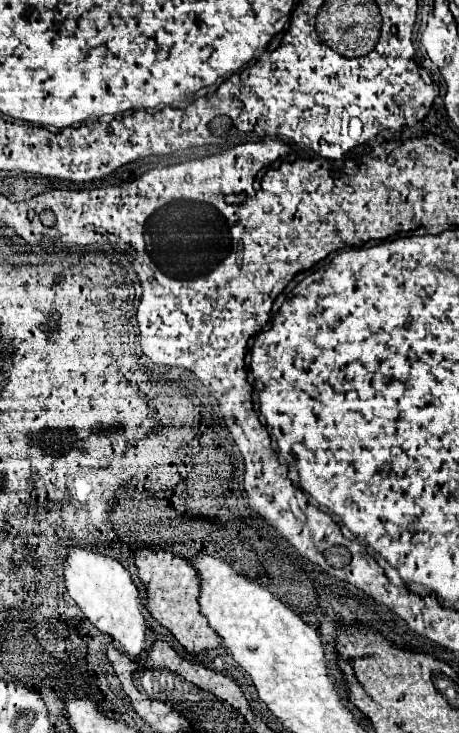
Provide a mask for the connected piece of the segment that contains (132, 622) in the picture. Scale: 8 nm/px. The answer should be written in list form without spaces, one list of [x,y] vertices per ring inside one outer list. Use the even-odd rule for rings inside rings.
[[[73,545],[67,549],[63,575],[69,595],[81,607],[85,617],[101,633],[107,633],[113,641],[117,641],[123,647],[125,655],[137,659],[147,651],[145,641],[149,635],[149,625],[145,623],[145,615],[139,611],[141,595],[131,573],[117,559],[95,553],[89,547]]]

